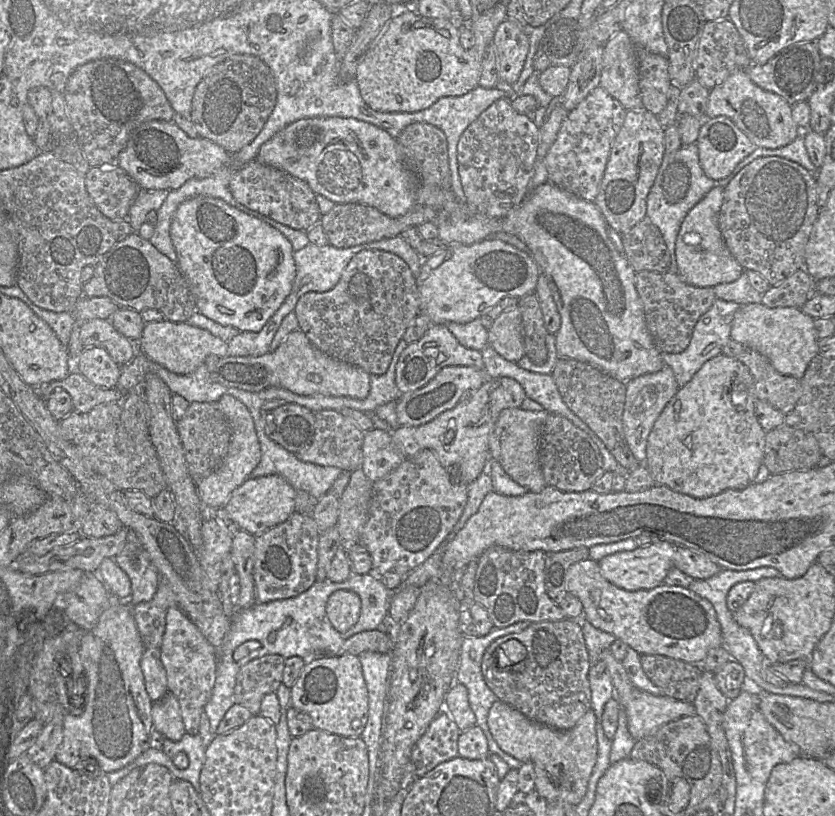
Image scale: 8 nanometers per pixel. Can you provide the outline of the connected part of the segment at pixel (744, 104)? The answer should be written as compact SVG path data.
M746 70L733 72L709 91L705 116L729 118L756 147L760 148L782 148L791 143L802 130L792 119L792 106L779 95L758 87Z

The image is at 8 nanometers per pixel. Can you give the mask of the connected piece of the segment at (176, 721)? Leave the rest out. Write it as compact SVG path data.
M170 692L153 703L151 717L153 729L161 733L165 739L178 741L186 733L179 702Z

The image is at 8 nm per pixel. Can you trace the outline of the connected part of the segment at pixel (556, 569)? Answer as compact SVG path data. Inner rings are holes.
M578 547L558 552L546 552L546 591L556 604L562 603L568 593L566 588L566 572L570 566L588 558L589 548L587 547Z

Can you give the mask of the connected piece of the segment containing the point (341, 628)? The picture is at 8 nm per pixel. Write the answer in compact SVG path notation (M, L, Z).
M336 590L327 600L326 613L333 627L339 632L345 632L360 616L360 597L350 590Z

